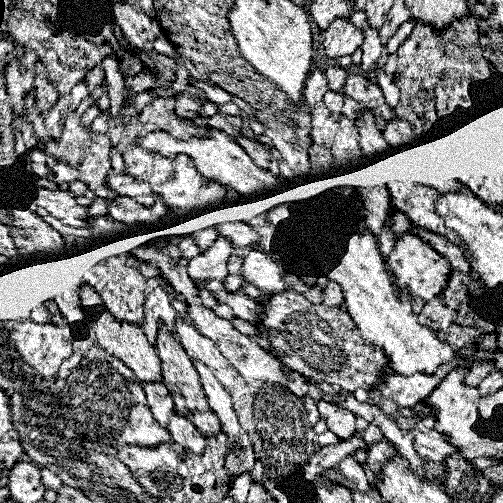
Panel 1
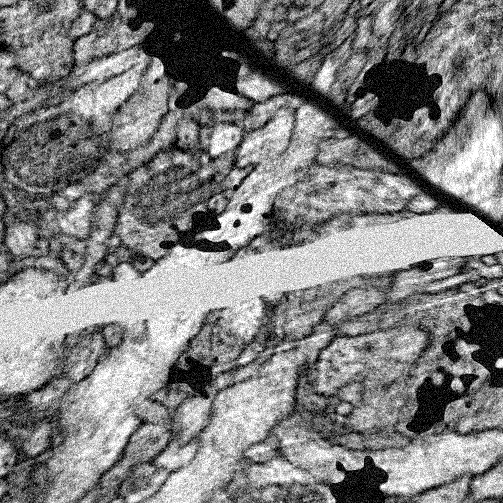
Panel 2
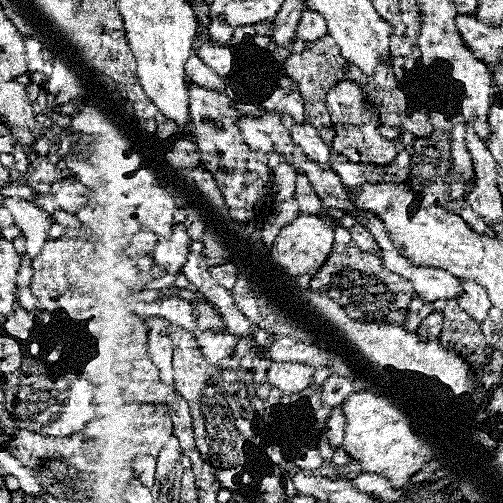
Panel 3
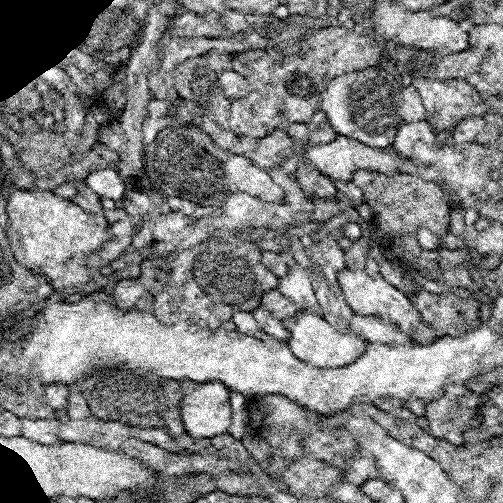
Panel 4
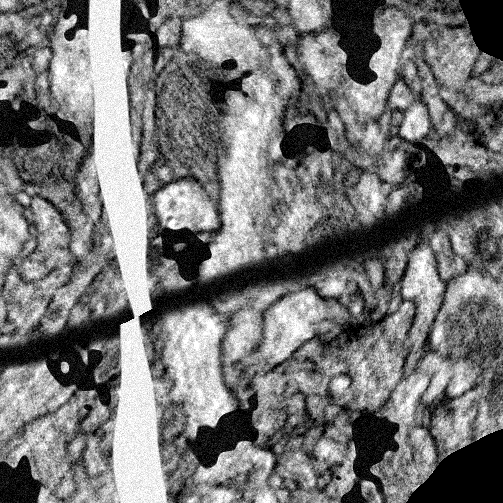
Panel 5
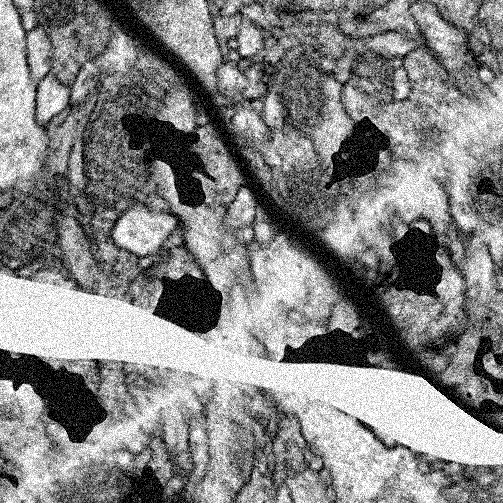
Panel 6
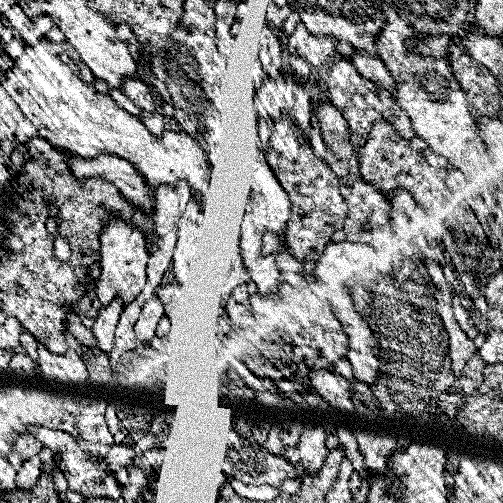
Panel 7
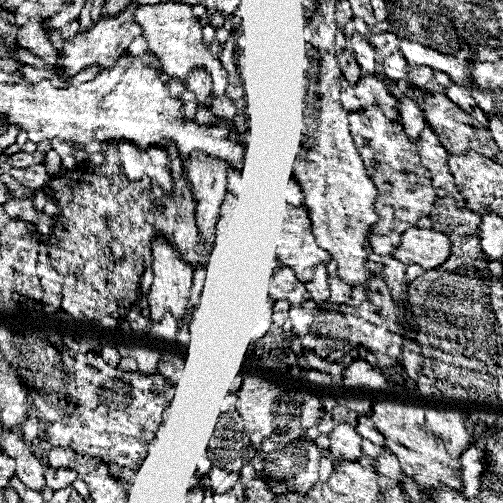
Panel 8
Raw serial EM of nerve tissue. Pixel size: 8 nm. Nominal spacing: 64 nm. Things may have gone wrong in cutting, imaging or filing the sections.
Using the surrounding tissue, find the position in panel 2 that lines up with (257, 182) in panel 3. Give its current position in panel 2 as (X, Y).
(299, 221)

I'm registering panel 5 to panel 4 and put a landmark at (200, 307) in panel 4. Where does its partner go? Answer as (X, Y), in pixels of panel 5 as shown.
(299, 220)

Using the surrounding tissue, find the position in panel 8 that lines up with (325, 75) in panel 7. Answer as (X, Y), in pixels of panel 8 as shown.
(417, 97)

